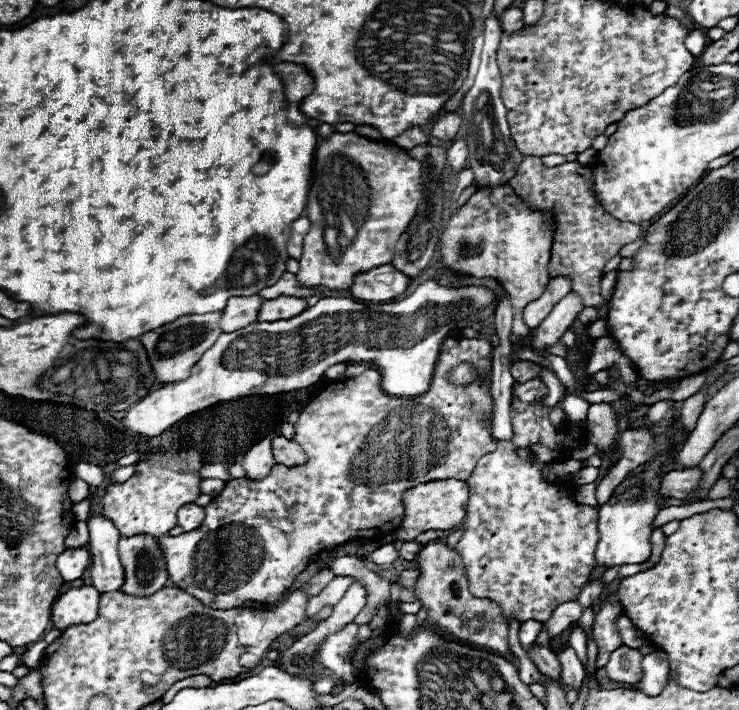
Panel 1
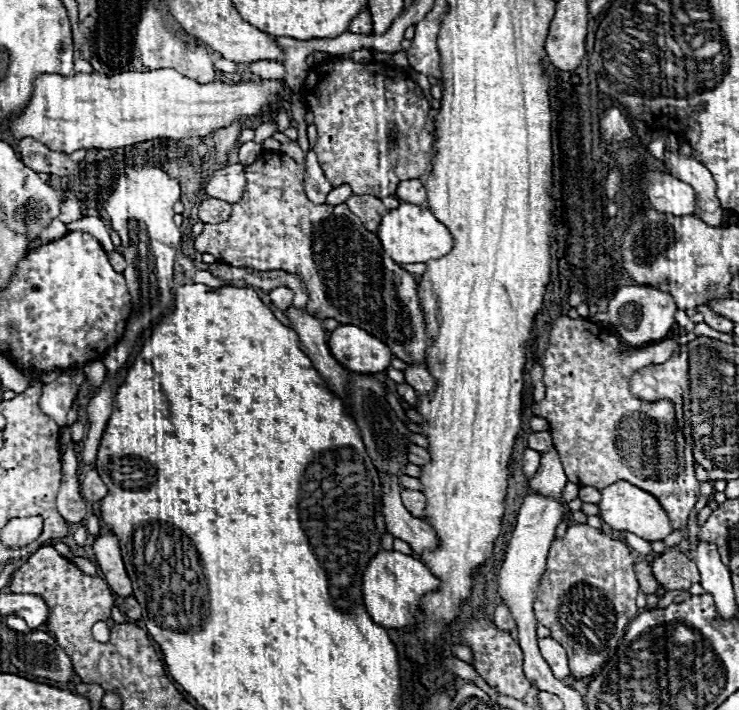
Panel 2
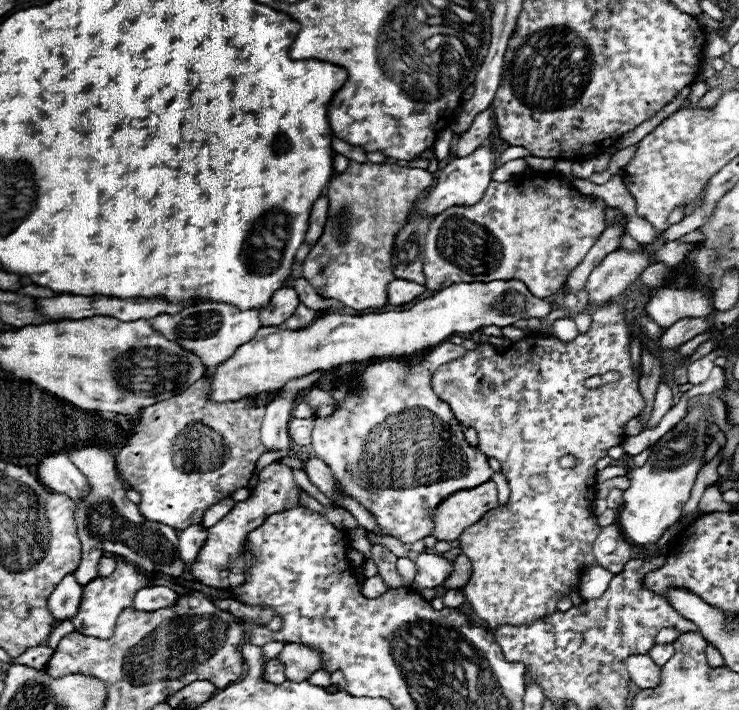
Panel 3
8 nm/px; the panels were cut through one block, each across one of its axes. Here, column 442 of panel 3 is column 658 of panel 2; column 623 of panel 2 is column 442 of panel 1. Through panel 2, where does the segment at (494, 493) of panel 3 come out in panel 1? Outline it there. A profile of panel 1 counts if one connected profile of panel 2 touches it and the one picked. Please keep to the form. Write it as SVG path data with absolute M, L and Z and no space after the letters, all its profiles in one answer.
M432 480L404 492L404 518L396 528L398 540L414 540L426 530L450 530L462 524L466 516L470 486L464 480Z

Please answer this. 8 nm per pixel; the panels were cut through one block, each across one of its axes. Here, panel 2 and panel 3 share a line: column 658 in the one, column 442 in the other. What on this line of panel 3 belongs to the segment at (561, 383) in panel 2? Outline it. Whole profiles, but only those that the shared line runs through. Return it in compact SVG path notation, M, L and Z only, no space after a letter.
M444 340L430 348L426 354L420 354L412 360L390 358L372 364L360 376L360 388L346 398L344 408L338 408L336 414L328 420L314 420L312 444L316 456L326 466L330 466L332 474L336 474L344 494L356 498L362 506L368 506L368 510L376 514L380 526L384 526L384 532L402 540L404 544L414 544L416 540L434 534L434 510L440 502L458 490L476 488L488 482L494 474L486 464L486 456L478 448L468 446L462 426L456 422L450 406L434 394L430 384L436 366L464 354L466 348Z

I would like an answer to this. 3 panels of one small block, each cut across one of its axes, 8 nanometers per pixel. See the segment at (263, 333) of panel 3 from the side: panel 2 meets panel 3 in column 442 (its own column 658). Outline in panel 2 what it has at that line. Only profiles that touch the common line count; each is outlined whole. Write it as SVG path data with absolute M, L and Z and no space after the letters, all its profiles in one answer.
M622 286L616 290L608 304L608 316L618 330L620 340L630 348L640 348L666 338L674 324L676 302L670 294L652 286Z

